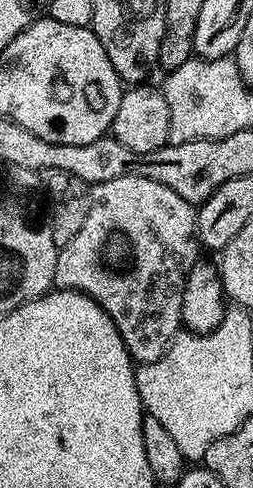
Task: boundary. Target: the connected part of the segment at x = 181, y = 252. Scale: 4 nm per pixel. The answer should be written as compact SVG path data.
M139 176L112 178L112 182L100 182L90 188L90 205L88 206L88 214L84 218L84 226L80 226L80 231L76 233L76 238L72 238L72 242L68 242L63 248L58 249L54 283L59 289L75 290L85 293L86 296L91 296L112 318L112 322L122 335L124 346L130 352L131 357L138 364L147 364L163 356L174 337L179 335L182 323L182 292L185 290L185 280L190 267L200 260L198 252L200 253L200 241L198 238L198 213L195 205L180 198L180 194L176 194L176 190L168 190L168 186L164 186L160 182L152 182L152 178L140 178Z

